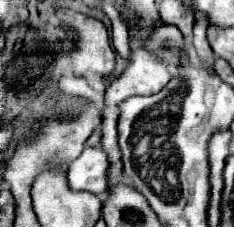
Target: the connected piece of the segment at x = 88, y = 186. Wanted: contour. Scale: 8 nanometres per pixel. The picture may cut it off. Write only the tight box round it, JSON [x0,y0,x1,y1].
[67,146,107,196]

